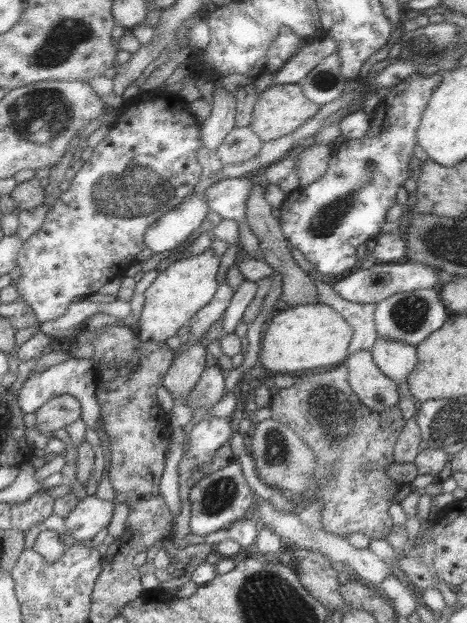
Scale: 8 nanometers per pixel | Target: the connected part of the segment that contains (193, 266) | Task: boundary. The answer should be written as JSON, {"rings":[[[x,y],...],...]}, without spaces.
{"rings":[[[207,248],[202,254],[187,256],[159,271],[144,291],[143,310],[137,323],[136,337],[143,341],[166,342],[178,334],[191,317],[213,298],[218,285],[215,274],[219,261],[220,256]]]}

